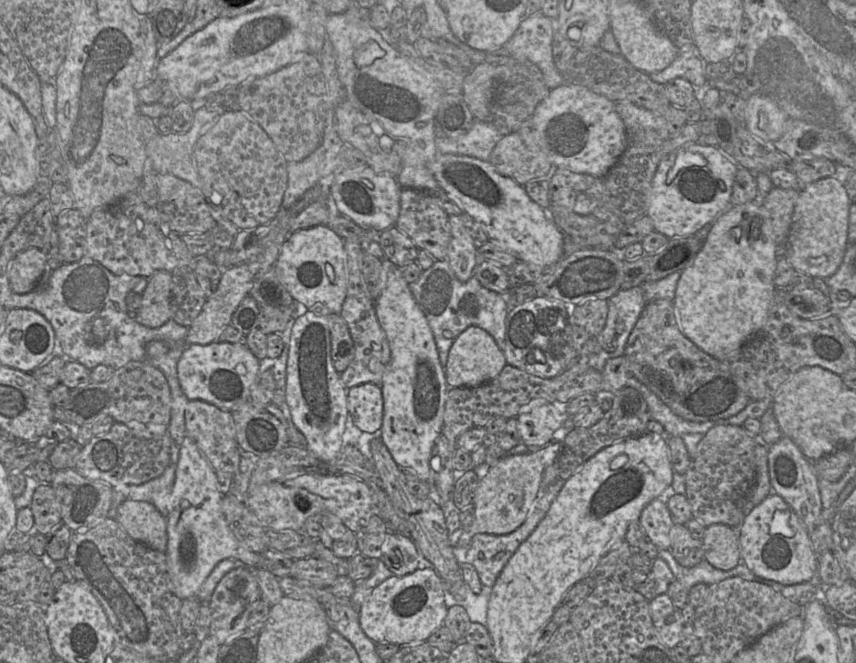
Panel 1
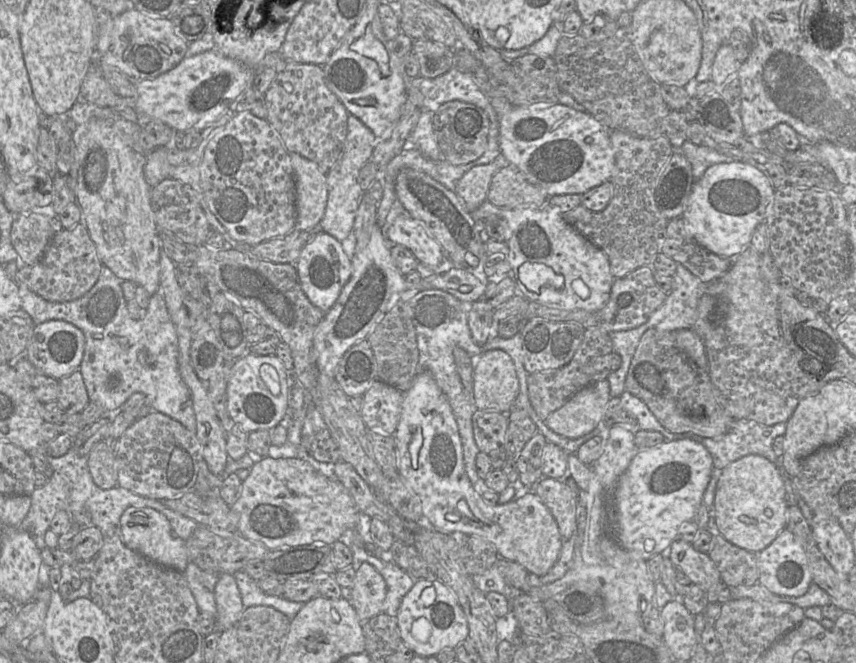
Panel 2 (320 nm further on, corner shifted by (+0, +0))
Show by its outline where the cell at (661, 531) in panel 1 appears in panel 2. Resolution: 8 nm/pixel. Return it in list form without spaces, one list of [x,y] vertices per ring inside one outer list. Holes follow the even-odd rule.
[[[676,538],[670,545],[670,557],[675,565],[675,571],[682,570],[705,592],[718,583],[723,583],[708,553],[697,551],[692,543]]]

